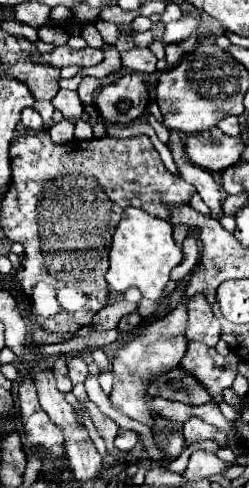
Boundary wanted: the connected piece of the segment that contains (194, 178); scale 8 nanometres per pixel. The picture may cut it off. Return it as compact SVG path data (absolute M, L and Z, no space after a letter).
M171 132L171 154L181 170L181 176L195 186L195 190L201 194L203 202L209 206L211 218L221 220L223 218L223 200L221 200L221 190L219 184L215 182L213 174L207 170L201 170L199 166L193 166L191 162L185 162L185 150L181 150L181 138Z

